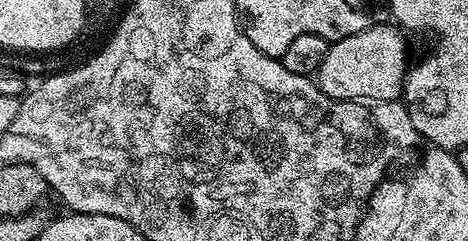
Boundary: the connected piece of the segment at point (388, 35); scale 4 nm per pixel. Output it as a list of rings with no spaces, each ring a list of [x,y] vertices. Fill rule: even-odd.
[[[370,23],[359,34],[351,34],[342,40],[332,41],[327,50],[327,58],[323,58],[323,66],[315,74],[315,83],[323,94],[333,100],[360,100],[362,102],[380,102],[395,100],[402,95],[405,87],[405,73],[411,67],[409,48],[405,45],[406,33],[396,23]]]

